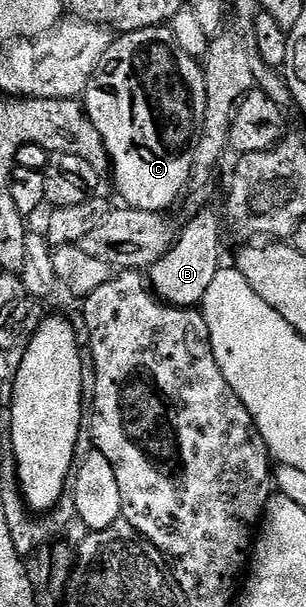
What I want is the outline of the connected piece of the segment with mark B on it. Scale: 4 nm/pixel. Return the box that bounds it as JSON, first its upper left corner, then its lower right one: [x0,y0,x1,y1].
[149,209,224,309]

